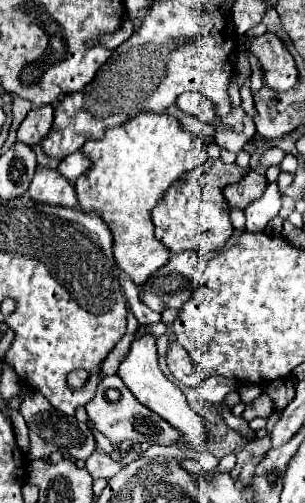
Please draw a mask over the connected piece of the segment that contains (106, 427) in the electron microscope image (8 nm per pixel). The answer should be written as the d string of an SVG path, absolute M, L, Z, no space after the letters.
M121 385L119 393L121 393L121 399L117 403L111 403L107 401L105 397L105 391L103 387L99 387L97 395L95 395L95 401L91 403L91 413L89 413L89 419L93 423L93 427L103 433L113 447L121 445L123 441L129 441L133 445L139 445L139 443L159 443L159 445L173 445L173 443L179 443L179 437L181 433L177 429L173 429L169 423L165 423L157 413L149 411L149 417L145 415L145 409L143 405L131 395L131 391L127 387Z

